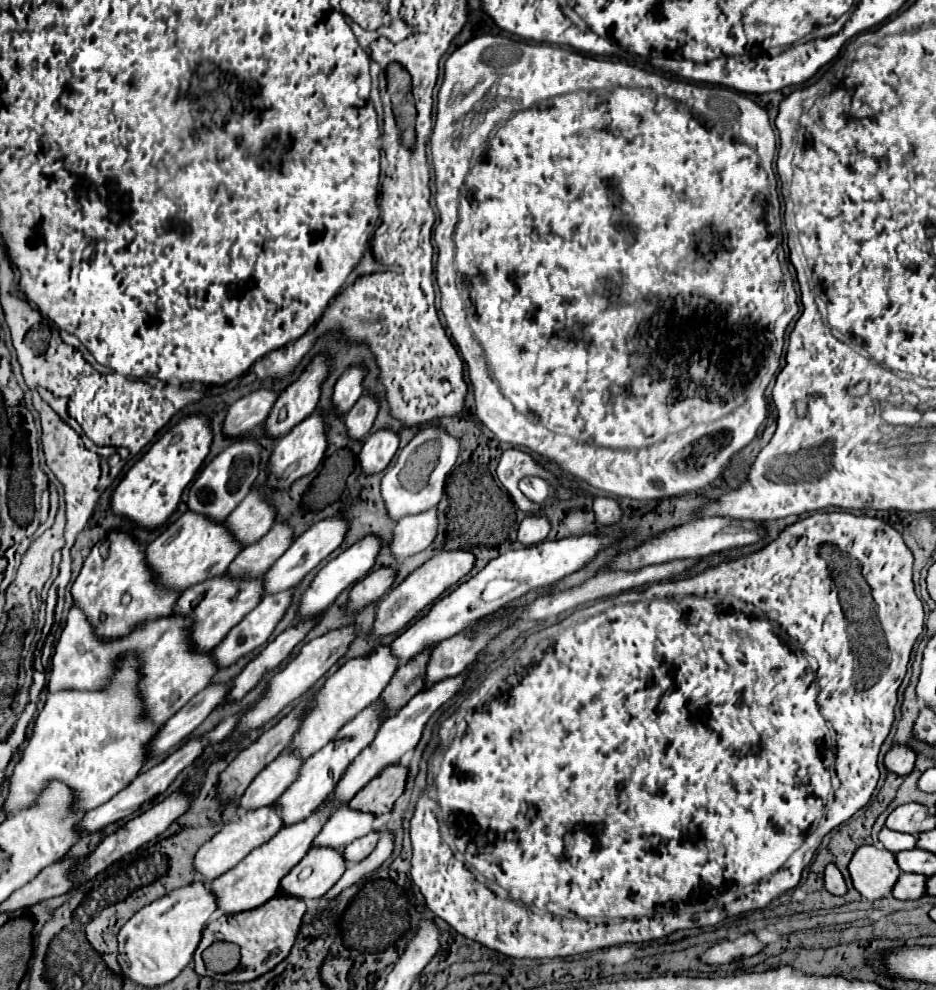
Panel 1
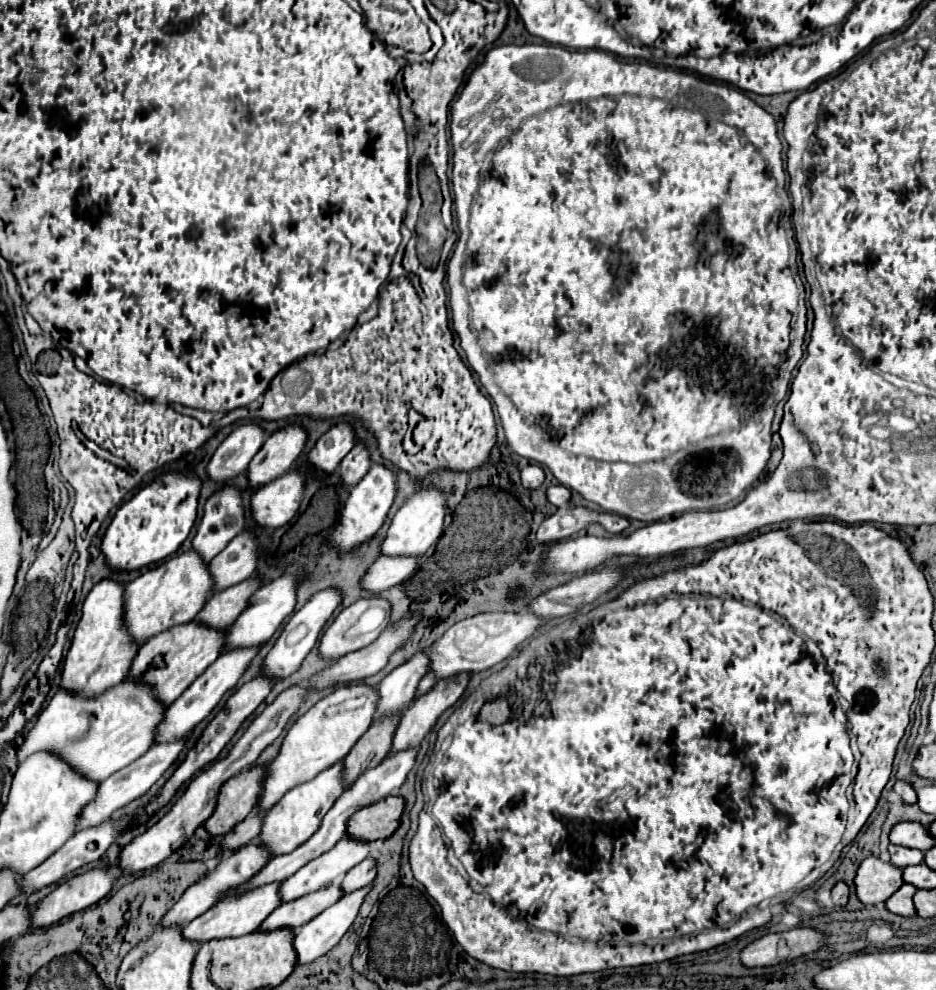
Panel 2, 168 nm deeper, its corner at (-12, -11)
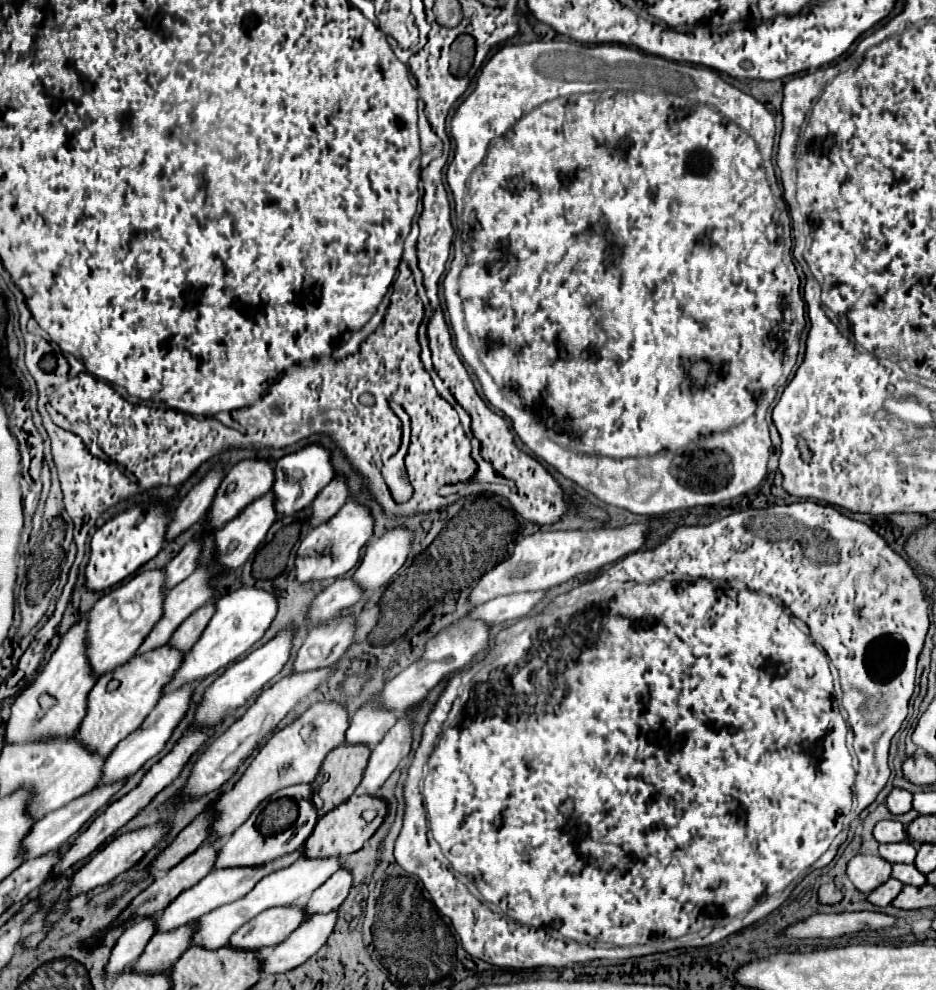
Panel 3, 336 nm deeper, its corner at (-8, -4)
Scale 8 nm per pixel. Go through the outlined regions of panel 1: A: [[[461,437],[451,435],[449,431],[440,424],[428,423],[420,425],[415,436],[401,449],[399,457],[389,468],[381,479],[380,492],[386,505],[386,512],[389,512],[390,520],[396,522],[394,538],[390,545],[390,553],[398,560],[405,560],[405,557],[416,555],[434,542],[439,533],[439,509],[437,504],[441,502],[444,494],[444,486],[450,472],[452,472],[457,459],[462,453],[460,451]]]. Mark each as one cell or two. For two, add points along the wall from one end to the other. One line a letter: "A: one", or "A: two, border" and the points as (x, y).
A: two, border (436, 506), (426, 508), (423, 511), (408, 513), (396, 522)

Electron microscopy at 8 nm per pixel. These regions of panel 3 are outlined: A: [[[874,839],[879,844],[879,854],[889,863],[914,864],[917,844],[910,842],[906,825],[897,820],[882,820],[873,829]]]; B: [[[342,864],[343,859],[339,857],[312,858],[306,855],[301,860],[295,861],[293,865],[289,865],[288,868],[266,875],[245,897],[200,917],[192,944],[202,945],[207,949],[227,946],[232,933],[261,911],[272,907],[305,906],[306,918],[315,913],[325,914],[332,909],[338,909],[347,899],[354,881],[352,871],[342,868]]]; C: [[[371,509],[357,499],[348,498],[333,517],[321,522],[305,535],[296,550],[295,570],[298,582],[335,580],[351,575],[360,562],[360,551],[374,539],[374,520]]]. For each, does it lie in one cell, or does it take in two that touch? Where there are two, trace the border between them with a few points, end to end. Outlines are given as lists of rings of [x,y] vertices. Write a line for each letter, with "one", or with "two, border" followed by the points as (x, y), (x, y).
A: two, border (909, 841), (882, 842), (880, 844)
B: two, border (341, 868), (333, 872), (311, 894), (306, 901), (306, 906)
C: one

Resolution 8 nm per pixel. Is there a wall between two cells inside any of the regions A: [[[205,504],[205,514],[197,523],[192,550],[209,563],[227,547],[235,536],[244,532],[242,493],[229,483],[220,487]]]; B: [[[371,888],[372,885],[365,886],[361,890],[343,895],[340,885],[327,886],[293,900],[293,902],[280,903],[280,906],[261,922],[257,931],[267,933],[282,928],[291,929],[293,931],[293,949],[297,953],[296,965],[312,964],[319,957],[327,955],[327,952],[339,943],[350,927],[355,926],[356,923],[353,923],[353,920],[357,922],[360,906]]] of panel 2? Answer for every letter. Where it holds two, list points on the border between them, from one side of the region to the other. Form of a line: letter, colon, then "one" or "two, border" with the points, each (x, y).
A: one
B: two, border (342, 894), (331, 905), (293, 931)

